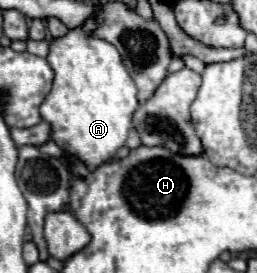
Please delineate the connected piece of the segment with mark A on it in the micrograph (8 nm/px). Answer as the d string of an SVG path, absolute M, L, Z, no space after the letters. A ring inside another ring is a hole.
M92 16L66 36L50 42L46 56L54 70L54 86L40 106L40 116L52 126L52 140L66 154L76 156L88 168L114 160L118 148L124 146L132 126L132 114L138 106L138 88L124 66L124 60L114 44L94 38L98 20Z

